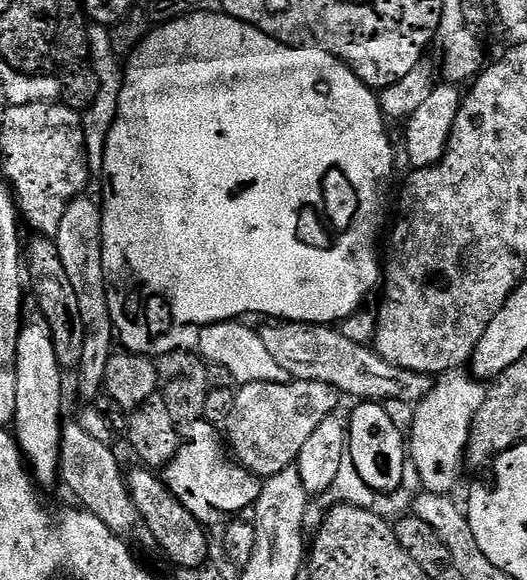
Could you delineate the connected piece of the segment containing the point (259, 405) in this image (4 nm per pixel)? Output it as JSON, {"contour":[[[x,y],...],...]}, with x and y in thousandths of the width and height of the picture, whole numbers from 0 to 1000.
{"contour":[[[535,660],[529,664],[505,664],[480,693],[471,695],[459,722],[438,745],[442,767],[438,774],[444,790],[455,797],[472,816],[497,826],[526,822],[548,810],[579,781],[584,767],[596,767],[611,778],[641,766],[639,757],[662,733],[670,719],[672,684],[628,666]]]}

